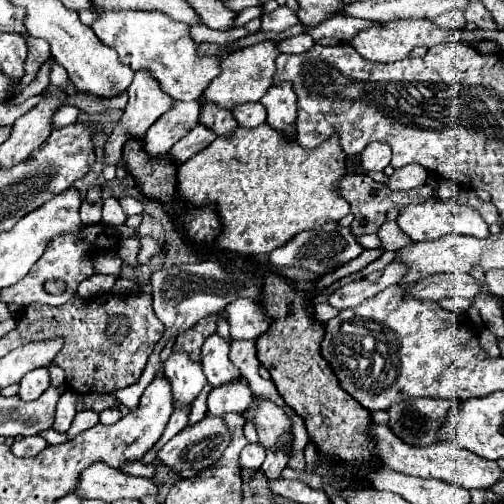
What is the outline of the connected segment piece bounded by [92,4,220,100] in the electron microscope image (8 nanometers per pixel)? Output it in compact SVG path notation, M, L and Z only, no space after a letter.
M96 4L92 10L100 14L100 20L96 20L92 26L94 34L100 40L110 40L110 48L116 50L120 60L132 70L150 70L152 76L158 78L162 90L174 100L198 100L212 82L212 78L218 76L220 58L200 58L196 54L196 42L188 34L188 26L164 18L164 14L158 12L106 12Z

